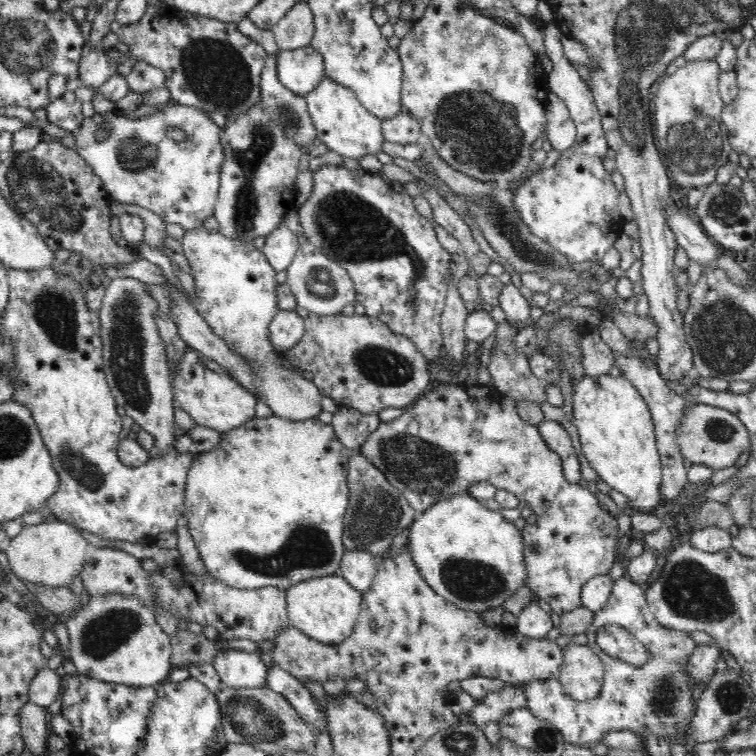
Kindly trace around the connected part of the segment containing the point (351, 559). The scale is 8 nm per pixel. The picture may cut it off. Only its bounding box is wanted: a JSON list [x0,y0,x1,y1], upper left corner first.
[339,548,379,595]

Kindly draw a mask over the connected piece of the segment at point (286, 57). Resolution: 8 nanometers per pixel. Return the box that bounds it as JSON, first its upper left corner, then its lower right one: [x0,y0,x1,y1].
[277,45,327,95]

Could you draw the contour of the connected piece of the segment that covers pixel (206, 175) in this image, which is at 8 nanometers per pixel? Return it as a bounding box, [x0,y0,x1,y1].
[77,96,225,232]

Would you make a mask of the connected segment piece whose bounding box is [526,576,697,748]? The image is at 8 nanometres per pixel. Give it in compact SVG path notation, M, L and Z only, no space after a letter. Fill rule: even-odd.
M628 576L615 581L611 596L603 610L595 614L592 626L585 632L587 645L602 661L603 684L596 698L576 704L567 698L559 680L540 678L526 685L527 707L542 720L550 721L563 734L564 741L578 747L590 747L606 742L610 733L628 732L639 738L642 747L645 736L668 738L686 732L692 722L696 700L692 694L694 681L689 674L690 656L697 647L688 632L660 624L650 611L646 590ZM605 624L617 624L637 638L646 649L646 659L638 666L610 656L596 642L596 632Z

